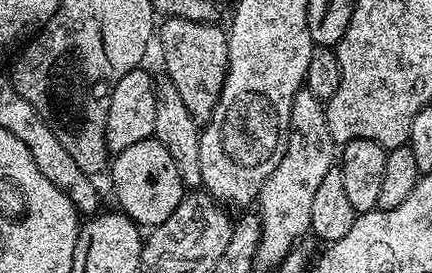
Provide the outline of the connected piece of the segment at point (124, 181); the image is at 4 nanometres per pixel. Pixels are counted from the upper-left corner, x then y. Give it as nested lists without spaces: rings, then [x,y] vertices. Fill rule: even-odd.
[[[151,137],[144,141],[136,141],[136,145],[128,145],[128,149],[117,152],[108,167],[110,183],[114,186],[114,195],[118,198],[117,206],[122,214],[142,229],[158,227],[180,205],[184,198],[184,188],[180,169],[176,169],[176,161],[168,154],[168,149]]]

